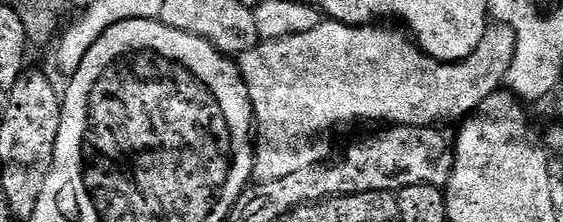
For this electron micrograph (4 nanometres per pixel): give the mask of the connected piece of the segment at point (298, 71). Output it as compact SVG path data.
M323 20L311 32L260 41L249 52L238 55L239 74L247 89L257 127L255 182L281 180L293 176L293 172L301 172L301 168L320 165L328 155L327 146L319 142L319 137L329 133L334 126L343 126L346 122L387 122L391 126L439 128L444 125L442 122L458 123L474 114L479 105L496 94L507 81L517 48L515 34L507 26L495 24L488 28L481 44L460 62L439 62L430 58L402 29L390 30L387 26L390 25L350 26Z

